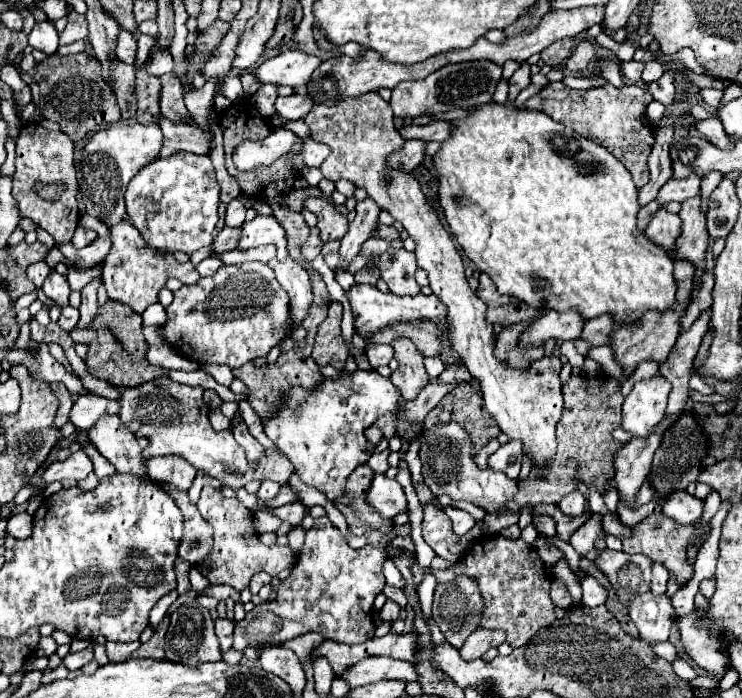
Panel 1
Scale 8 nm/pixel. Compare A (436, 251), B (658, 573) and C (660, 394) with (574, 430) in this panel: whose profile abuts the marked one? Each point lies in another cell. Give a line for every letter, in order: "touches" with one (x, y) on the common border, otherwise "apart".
A: touches (555, 428)
B: apart
C: touches (621, 412)

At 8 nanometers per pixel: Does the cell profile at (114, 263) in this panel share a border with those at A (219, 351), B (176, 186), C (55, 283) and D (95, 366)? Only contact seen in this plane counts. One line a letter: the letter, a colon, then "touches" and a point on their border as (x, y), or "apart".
A: touches (192, 284)
B: touches (143, 238)
C: apart
D: touches (125, 305)

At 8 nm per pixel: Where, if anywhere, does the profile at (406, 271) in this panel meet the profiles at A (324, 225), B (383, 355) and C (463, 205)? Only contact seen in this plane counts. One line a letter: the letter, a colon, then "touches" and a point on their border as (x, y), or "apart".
A: apart
B: apart
C: apart

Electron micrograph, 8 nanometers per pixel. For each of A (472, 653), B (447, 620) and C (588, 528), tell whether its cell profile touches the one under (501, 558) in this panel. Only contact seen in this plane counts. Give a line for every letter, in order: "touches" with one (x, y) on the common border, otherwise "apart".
A: touches (495, 629)
B: touches (477, 587)
C: apart

